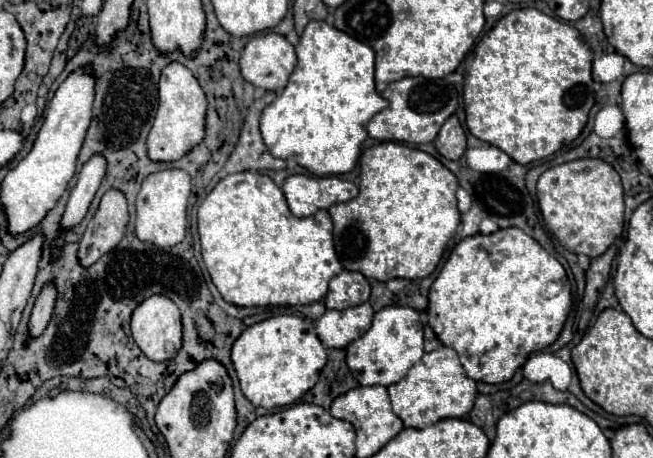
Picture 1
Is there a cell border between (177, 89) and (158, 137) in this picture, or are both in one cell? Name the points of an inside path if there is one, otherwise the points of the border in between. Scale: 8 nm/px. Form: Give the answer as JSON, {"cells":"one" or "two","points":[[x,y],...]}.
{"cells":"one","points":[[163,111]]}

